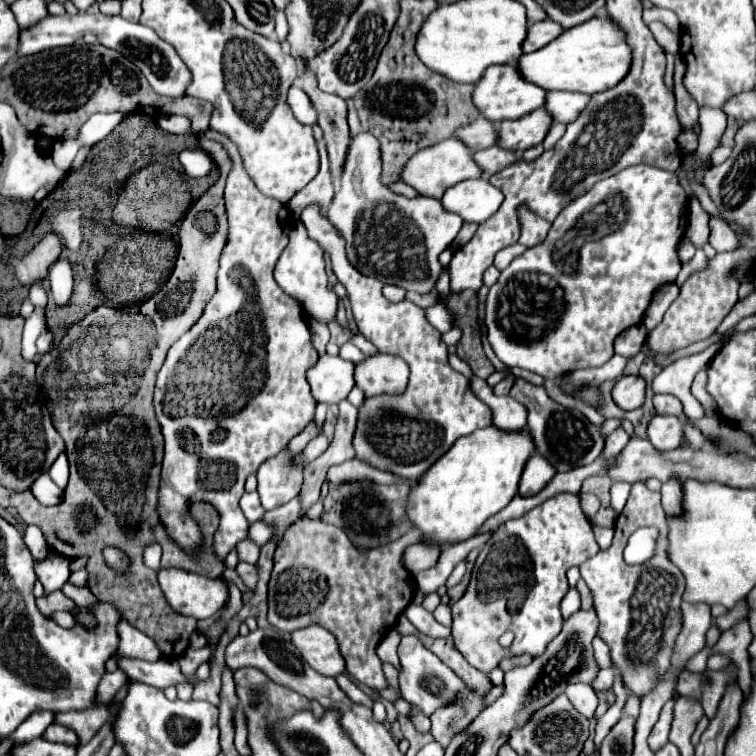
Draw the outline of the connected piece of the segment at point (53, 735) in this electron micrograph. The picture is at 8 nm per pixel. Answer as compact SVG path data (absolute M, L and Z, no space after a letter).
M51 723L47 727L47 731L43 733L43 739L47 741L55 741L55 743L65 743L65 745L79 745L79 737L73 729L69 727L63 727L63 725L57 725L57 723Z

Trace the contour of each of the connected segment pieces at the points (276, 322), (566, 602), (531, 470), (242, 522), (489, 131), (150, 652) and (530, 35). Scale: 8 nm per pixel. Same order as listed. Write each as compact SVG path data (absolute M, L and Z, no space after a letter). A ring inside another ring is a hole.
M209 129L205 131L205 137L219 141L233 163L225 187L229 235L219 257L221 265L217 271L217 291L213 297L215 301L211 299L207 303L201 319L169 349L157 377L153 403L157 421L165 437L163 481L157 511L167 527L167 533L189 551L195 551L201 543L201 531L187 515L189 503L199 499L201 491L211 489L211 485L231 485L229 489L243 489L245 479L255 473L261 463L275 457L291 437L299 435L305 425L311 423L315 399L309 391L305 373L319 359L317 351L311 345L309 329L305 327L299 301L285 295L273 279L273 267L289 243L293 215L283 203L265 197L253 185L241 165L237 147L225 135ZM259 321L261 329L251 329Z
M573 587L573 589L569 589L569 593L563 597L563 601L561 601L561 613L563 613L563 617L569 617L571 613L575 613L577 609L581 607L581 595L579 595L579 591Z
M531 453L531 457L525 463L525 469L519 479L519 495L535 495L539 493L555 475L555 469L537 453Z
M221 509L219 513L220 524L213 537L213 549L219 559L225 559L233 545L247 537L249 521L241 513L241 509Z
M479 117L471 125L459 127L455 131L455 139L463 141L463 145L467 145L471 151L477 151L477 149L493 147L497 139L497 131L493 129L491 121L485 121L483 117Z
M121 619L119 625L121 631L121 643L119 643L119 655L129 659L143 659L143 661L157 661L161 651L157 649L155 641L147 637L143 631L133 629L125 619Z
M543 19L539 23L531 23L527 29L527 37L523 41L523 53L531 53L537 51L541 47L545 47L549 41L553 41L559 33L561 33L561 25L557 25L551 19Z

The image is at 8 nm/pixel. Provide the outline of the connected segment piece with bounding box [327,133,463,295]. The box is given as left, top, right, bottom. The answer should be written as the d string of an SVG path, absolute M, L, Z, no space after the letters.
M361 133L353 139L345 169L341 175L339 191L333 197L333 203L327 211L329 221L339 229L343 239L347 241L347 259L353 267L357 267L367 277L377 277L381 283L403 287L405 291L415 291L419 295L427 295L433 291L443 265L439 263L439 253L443 253L453 239L457 237L463 221L455 213L445 213L437 199L407 199L403 195L391 193L381 183L381 157L379 157L379 143L373 135Z

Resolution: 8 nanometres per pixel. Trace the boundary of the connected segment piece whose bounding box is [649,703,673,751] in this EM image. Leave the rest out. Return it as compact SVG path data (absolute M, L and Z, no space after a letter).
M665 703L659 715L659 721L655 723L651 735L649 735L649 747L651 751L657 751L661 745L665 745L669 731L671 731L671 723L673 723L673 703Z

